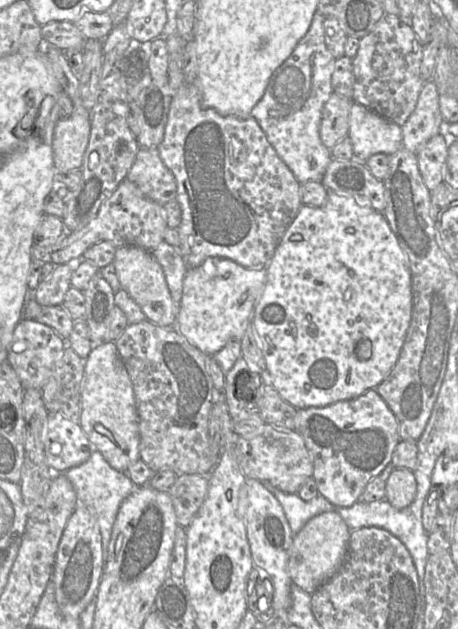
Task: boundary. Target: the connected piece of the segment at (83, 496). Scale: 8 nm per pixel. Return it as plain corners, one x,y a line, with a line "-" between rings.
94,449
93,453
89,457
89,459
81,465
76,467
72,467
64,472
65,476
73,485
76,495
78,498
79,503
85,504
90,511
94,512
94,515
97,518
98,525
100,528
101,538
102,538
102,547
104,553
104,562
105,556
107,555
108,545
111,540
113,525
116,520
119,508
122,502
135,490
136,486
128,474
126,472
121,472
109,465
109,463
105,460
103,455

